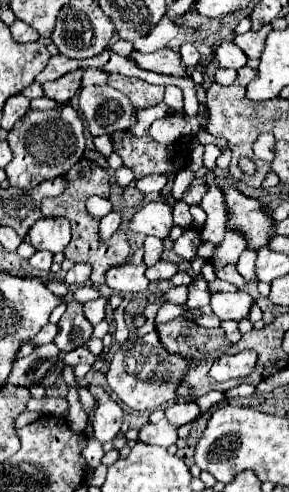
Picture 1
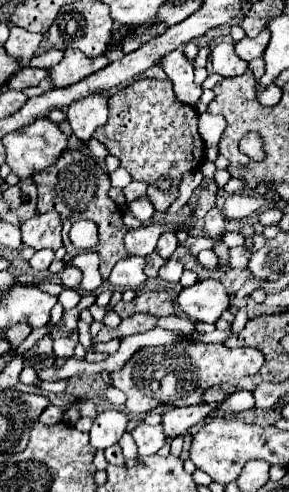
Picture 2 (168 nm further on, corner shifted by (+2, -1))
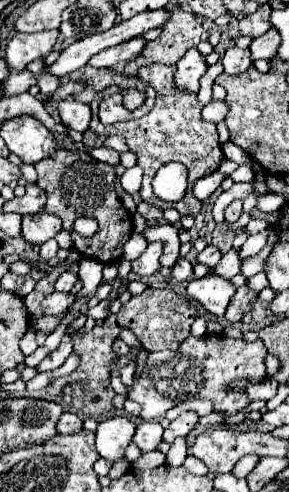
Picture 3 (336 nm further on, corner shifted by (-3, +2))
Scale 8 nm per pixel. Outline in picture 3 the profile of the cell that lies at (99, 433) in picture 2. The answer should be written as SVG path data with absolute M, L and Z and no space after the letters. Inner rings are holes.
M113 416L97 426L97 452L107 460L117 460L123 456L127 444L131 442L135 432L135 424L125 416Z

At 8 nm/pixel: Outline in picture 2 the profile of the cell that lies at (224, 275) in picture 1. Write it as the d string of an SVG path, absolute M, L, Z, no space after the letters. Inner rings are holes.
M204 249L198 253L198 263L210 271L216 271L218 269L218 257L214 255L212 249Z

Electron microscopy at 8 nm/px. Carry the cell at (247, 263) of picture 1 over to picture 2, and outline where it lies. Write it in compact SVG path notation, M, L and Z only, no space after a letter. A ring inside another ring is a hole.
M212 207L206 217L204 217L204 227L206 227L206 235L208 237L222 237L224 231L224 217L222 211L218 207Z

